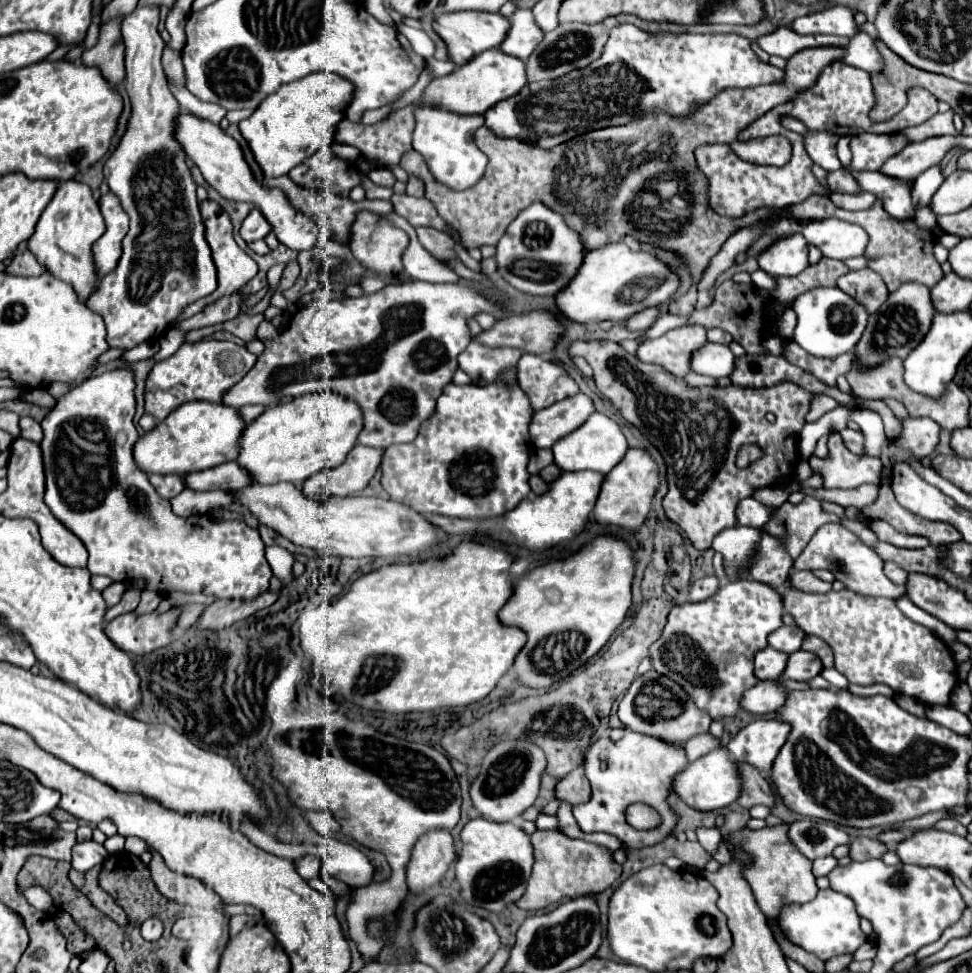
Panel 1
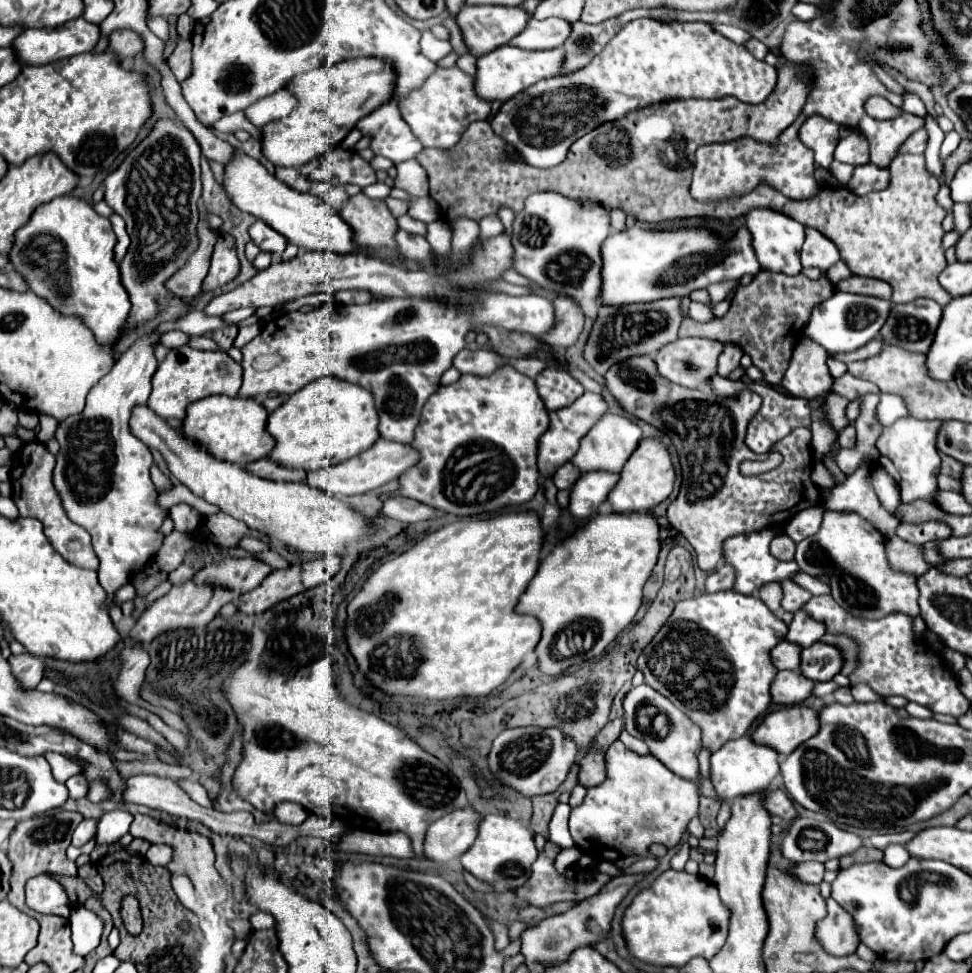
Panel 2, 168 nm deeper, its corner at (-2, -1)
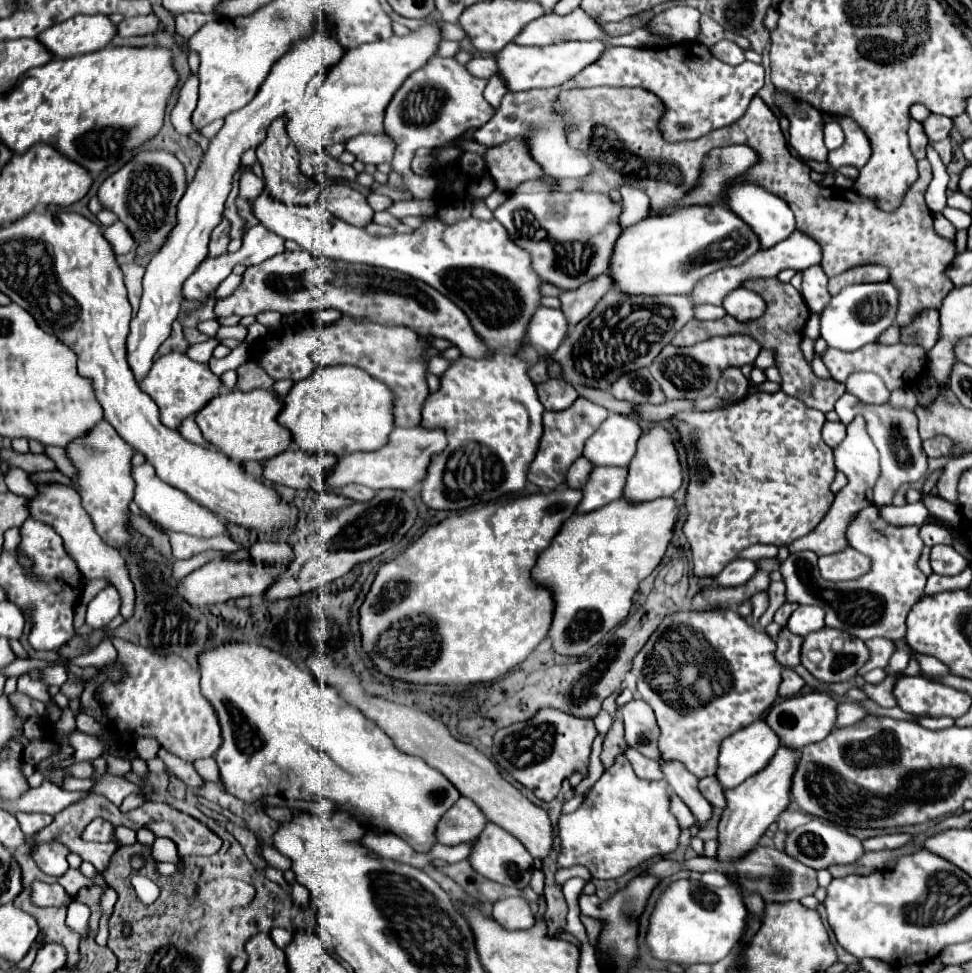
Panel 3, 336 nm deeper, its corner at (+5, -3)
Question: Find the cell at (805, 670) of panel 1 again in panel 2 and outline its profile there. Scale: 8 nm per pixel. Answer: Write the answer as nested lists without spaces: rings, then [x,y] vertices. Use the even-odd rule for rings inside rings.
[[[815,643],[801,651],[799,671],[811,681],[831,681],[843,667],[837,647]]]

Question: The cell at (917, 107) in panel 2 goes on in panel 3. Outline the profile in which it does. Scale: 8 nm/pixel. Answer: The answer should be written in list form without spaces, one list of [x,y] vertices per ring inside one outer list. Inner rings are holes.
[[[910,121],[910,129],[908,129],[908,135],[910,135],[910,149],[914,153],[916,159],[924,159],[926,157],[926,145],[928,145],[928,139],[922,131],[922,125],[918,121]]]

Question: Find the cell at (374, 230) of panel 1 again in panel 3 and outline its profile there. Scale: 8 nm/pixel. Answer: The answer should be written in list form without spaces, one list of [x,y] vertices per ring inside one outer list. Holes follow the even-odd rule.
[[[330,183],[324,187],[318,203],[324,205],[324,209],[334,217],[356,227],[364,227],[372,221],[374,211],[370,209],[366,195],[344,183]]]

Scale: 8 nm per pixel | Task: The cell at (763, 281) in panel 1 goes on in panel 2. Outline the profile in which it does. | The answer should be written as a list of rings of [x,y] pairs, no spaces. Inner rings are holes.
[[[633,225],[623,233],[609,235],[601,247],[601,305],[629,305],[629,303],[649,303],[667,297],[685,297],[695,289],[707,289],[711,283],[723,283],[731,279],[741,279],[743,275],[757,275],[761,271],[751,247],[751,235],[741,229],[731,241],[723,243],[705,229],[677,229],[677,231],[649,231],[641,225]]]

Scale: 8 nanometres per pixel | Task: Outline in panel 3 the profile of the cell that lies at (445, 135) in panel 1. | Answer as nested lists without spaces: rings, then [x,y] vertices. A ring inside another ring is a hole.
[[[434,57],[428,65],[412,73],[386,107],[384,131],[396,143],[392,169],[400,163],[410,165],[410,159],[420,147],[442,147],[458,135],[464,135],[468,129],[478,129],[490,121],[494,109],[482,97],[486,83],[486,79],[470,75],[466,65],[446,57]]]

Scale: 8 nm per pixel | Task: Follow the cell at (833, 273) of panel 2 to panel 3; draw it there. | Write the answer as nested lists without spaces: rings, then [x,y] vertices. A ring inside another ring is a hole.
[[[820,265],[802,271],[802,299],[812,313],[820,313],[820,309],[828,305],[828,277],[820,269]]]

